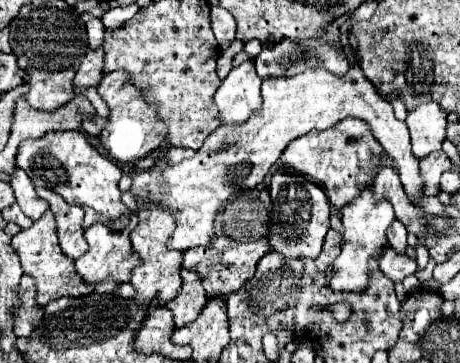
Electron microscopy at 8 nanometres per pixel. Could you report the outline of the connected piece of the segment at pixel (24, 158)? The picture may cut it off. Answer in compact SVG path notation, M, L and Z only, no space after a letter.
M78 130L48 132L40 140L26 140L18 148L16 166L22 168L36 186L44 186L60 194L68 204L76 204L84 210L84 230L100 222L112 230L124 230L130 224L130 208L122 202L118 180L122 170L98 150L94 150L84 134Z

